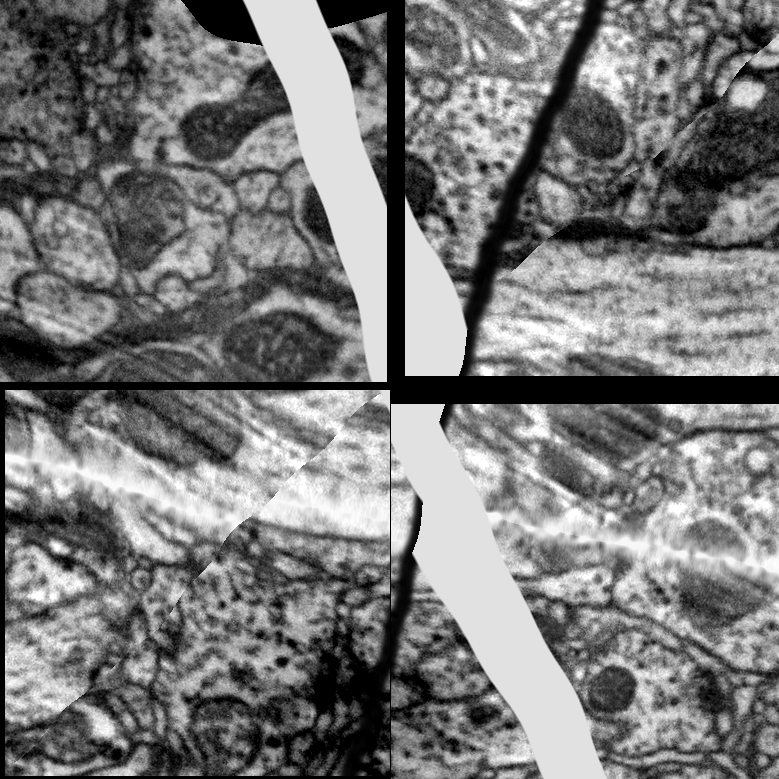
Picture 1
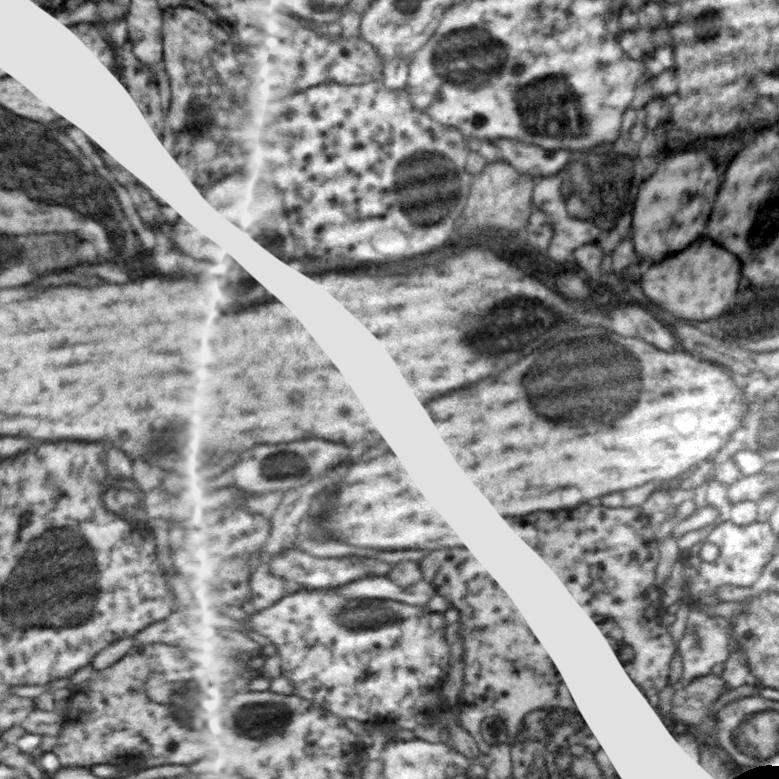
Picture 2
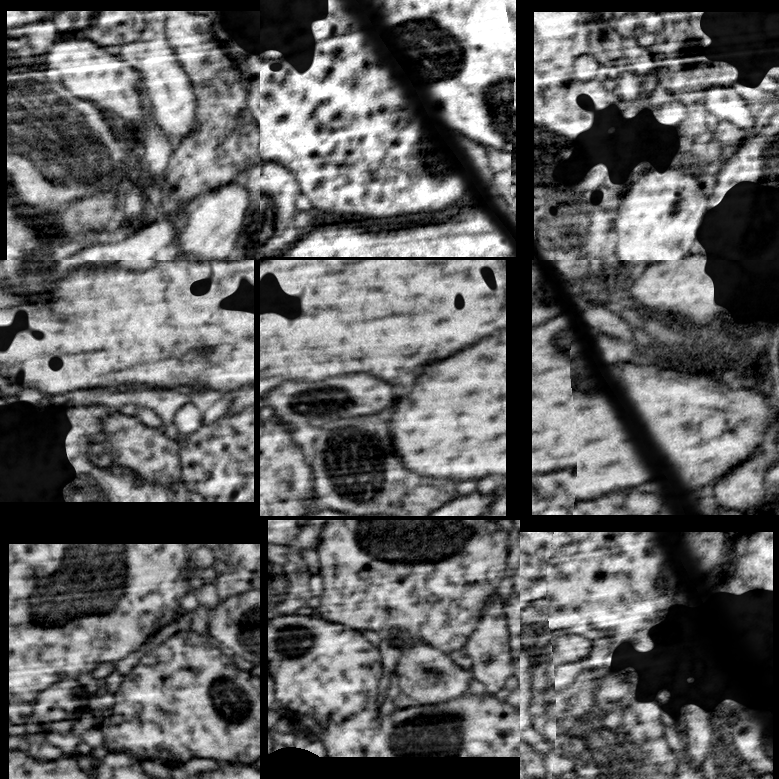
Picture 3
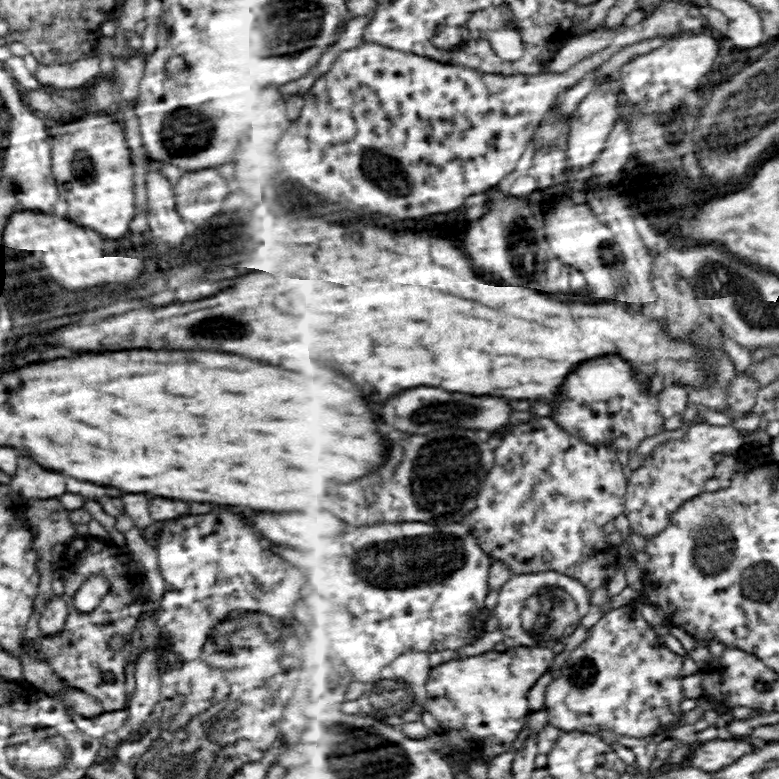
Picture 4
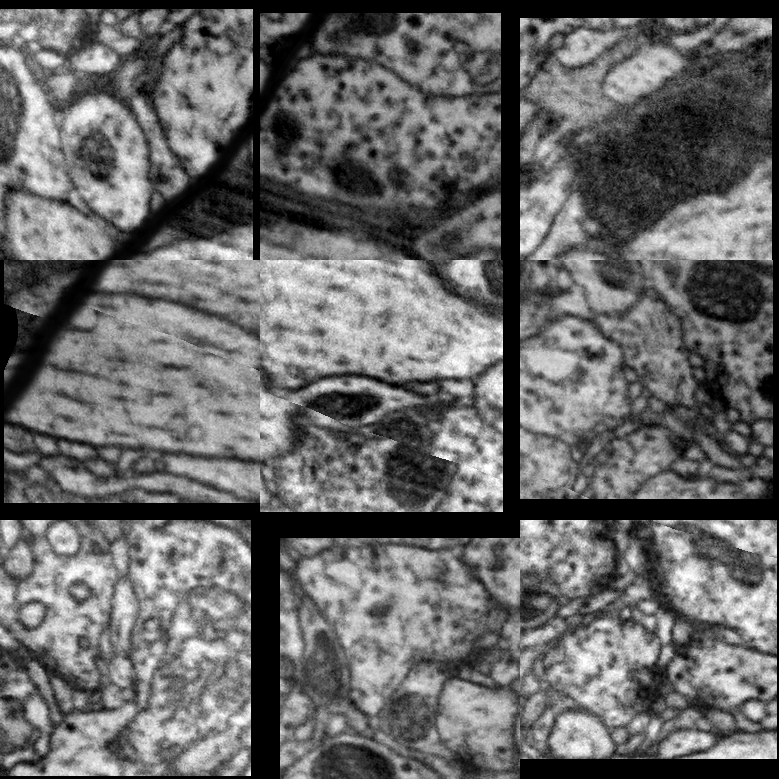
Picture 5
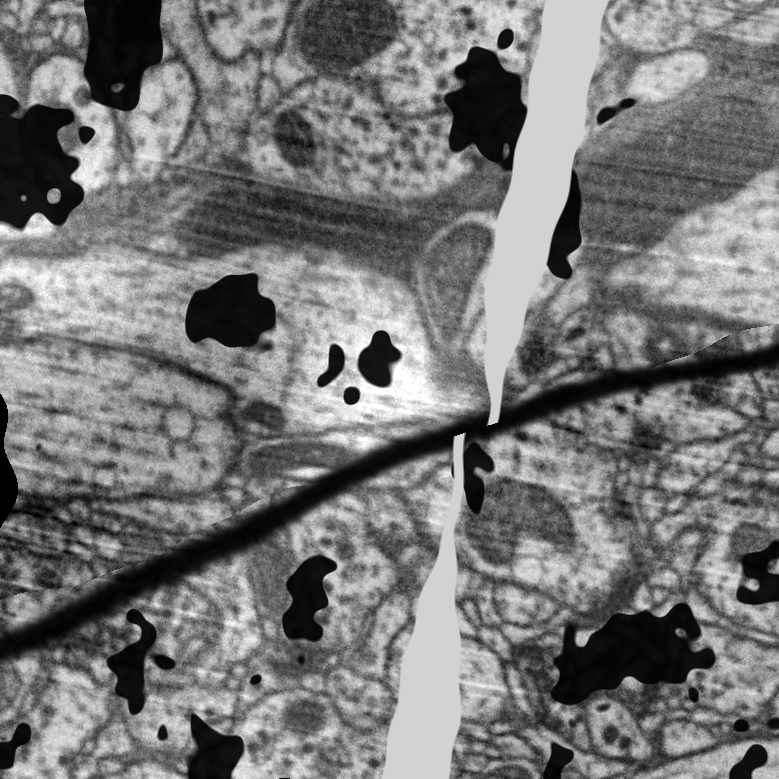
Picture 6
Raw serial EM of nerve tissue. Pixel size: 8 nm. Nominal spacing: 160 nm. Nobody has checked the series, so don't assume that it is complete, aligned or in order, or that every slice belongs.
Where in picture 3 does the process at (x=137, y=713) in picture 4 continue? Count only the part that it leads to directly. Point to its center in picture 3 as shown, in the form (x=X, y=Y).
(x=697, y=732)

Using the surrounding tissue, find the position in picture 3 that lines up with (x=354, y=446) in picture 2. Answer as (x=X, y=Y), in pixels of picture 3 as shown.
(x=376, y=386)

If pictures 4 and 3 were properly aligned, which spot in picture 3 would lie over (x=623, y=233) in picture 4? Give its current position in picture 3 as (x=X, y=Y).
(x=153, y=236)

